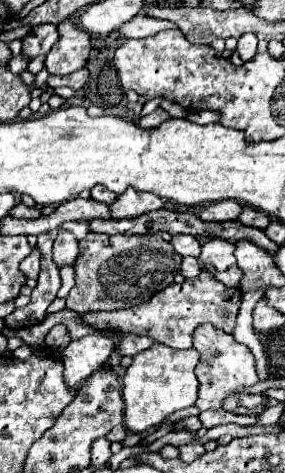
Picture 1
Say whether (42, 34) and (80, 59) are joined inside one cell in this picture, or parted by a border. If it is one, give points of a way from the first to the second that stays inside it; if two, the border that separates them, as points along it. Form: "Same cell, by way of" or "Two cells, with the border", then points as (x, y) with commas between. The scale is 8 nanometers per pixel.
Two cells, with the border (46, 56), (53, 48), (53, 45), (59, 41), (60, 35), (57, 26)

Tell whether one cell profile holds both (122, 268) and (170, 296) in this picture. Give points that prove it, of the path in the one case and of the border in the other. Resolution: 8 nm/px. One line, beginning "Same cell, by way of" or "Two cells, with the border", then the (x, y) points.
Two cells, with the border (76, 314), (86, 313), (87, 311), (126, 309), (133, 305), (140, 305), (148, 301), (155, 293), (159, 293), (159, 291), (174, 283)

